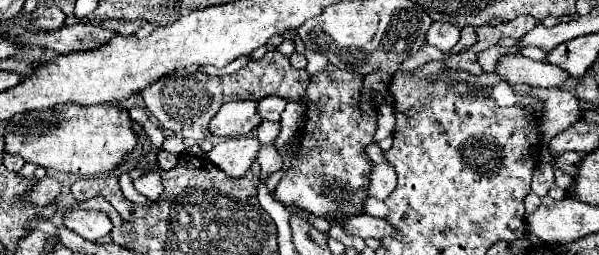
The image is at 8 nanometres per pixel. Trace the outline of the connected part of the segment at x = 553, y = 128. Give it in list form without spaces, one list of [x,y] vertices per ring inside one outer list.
[[[514,86],[520,94],[536,94],[544,102],[544,116],[539,119],[538,131],[541,144],[546,145],[557,134],[568,129],[572,122],[578,122],[579,101],[572,92],[558,88],[530,88]]]

